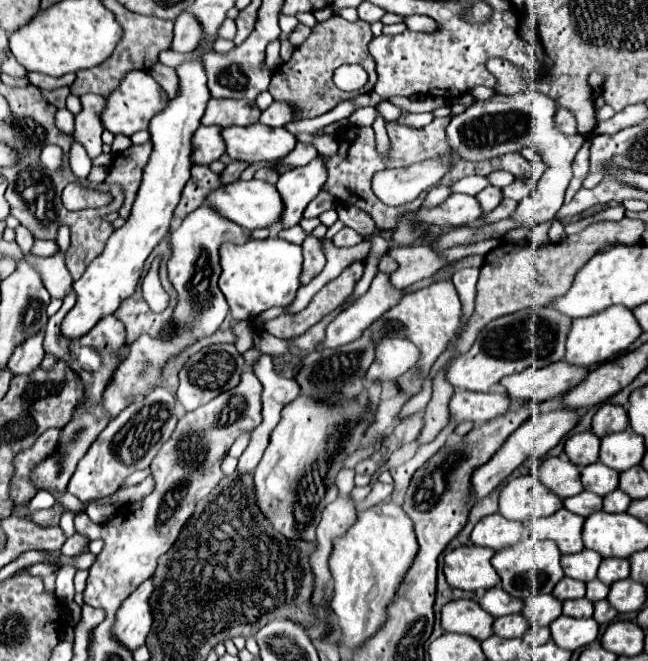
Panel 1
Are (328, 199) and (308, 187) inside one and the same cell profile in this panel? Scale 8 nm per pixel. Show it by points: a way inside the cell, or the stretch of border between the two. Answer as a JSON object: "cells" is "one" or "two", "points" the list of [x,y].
{"cells":"two","points":[[303,217],[303,213],[306,209],[306,206],[308,206],[308,204],[318,195],[318,192],[320,192],[320,190],[323,189]]}

